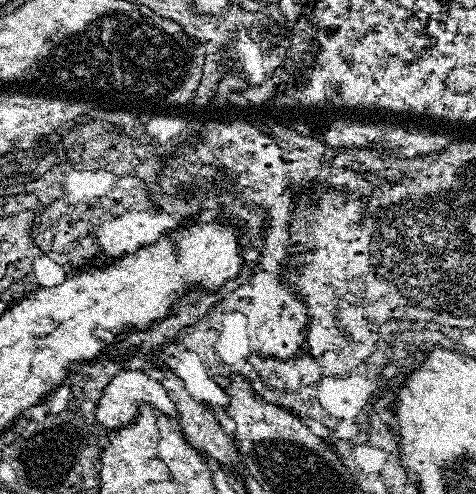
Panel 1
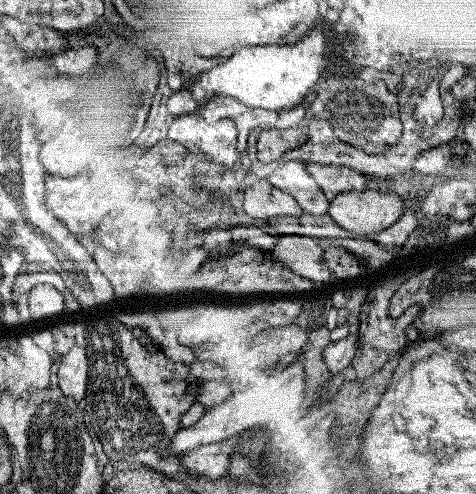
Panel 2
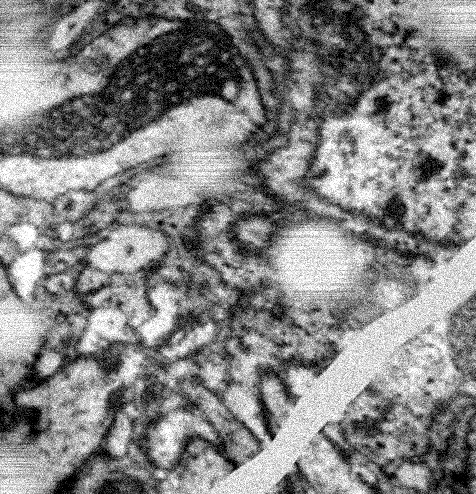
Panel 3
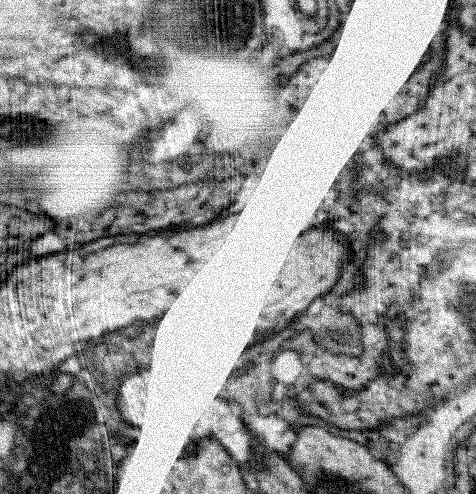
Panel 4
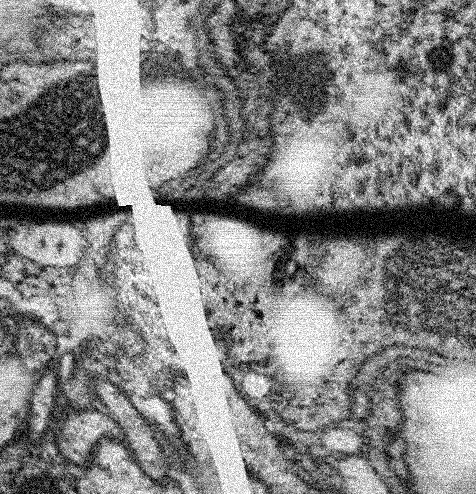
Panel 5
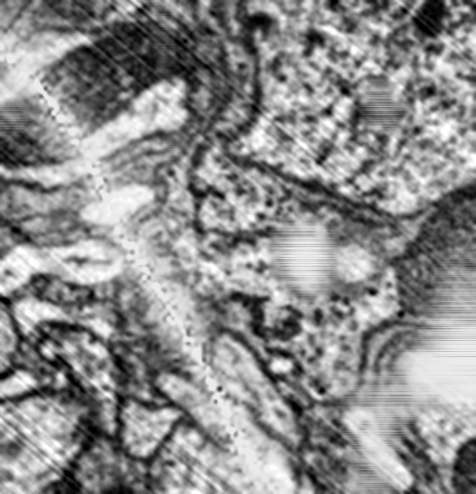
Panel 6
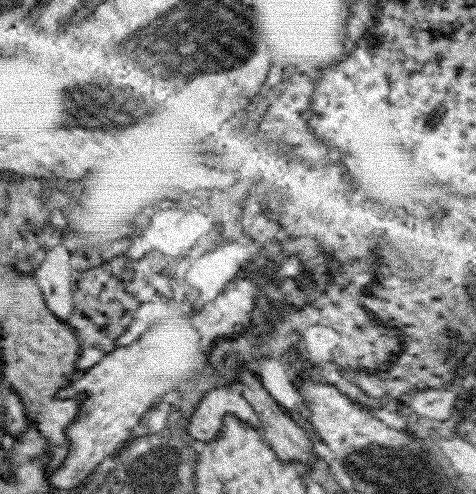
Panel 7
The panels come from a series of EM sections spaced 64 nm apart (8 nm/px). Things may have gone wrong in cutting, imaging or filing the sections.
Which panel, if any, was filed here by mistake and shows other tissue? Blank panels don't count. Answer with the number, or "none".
2

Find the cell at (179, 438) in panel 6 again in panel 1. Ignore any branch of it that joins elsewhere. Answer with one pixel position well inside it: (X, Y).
(150, 470)

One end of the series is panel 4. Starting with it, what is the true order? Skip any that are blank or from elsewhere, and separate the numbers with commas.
4, 1, 7, 3, 5, 6

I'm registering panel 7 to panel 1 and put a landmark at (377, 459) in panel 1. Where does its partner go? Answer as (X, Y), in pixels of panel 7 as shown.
(475, 461)

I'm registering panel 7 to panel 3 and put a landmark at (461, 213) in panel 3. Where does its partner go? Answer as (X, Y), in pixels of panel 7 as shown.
(470, 165)

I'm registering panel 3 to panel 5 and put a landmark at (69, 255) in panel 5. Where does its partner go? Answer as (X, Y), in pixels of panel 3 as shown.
(129, 261)

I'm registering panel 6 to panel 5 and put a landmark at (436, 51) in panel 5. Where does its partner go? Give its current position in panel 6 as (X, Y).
(429, 8)

